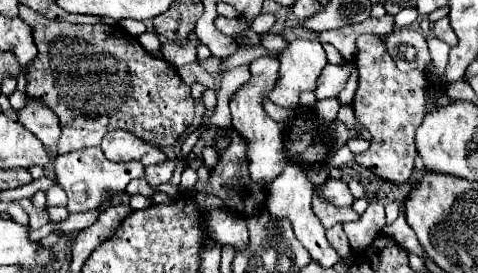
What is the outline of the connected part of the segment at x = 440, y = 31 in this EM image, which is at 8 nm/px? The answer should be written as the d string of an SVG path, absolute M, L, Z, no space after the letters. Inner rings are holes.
M447 17L439 19L439 21L433 25L433 33L435 33L435 37L437 37L437 39L445 41L447 45L451 45L451 47L455 47L455 45L457 45L457 37L453 35L453 29L449 27L449 19L447 19Z

